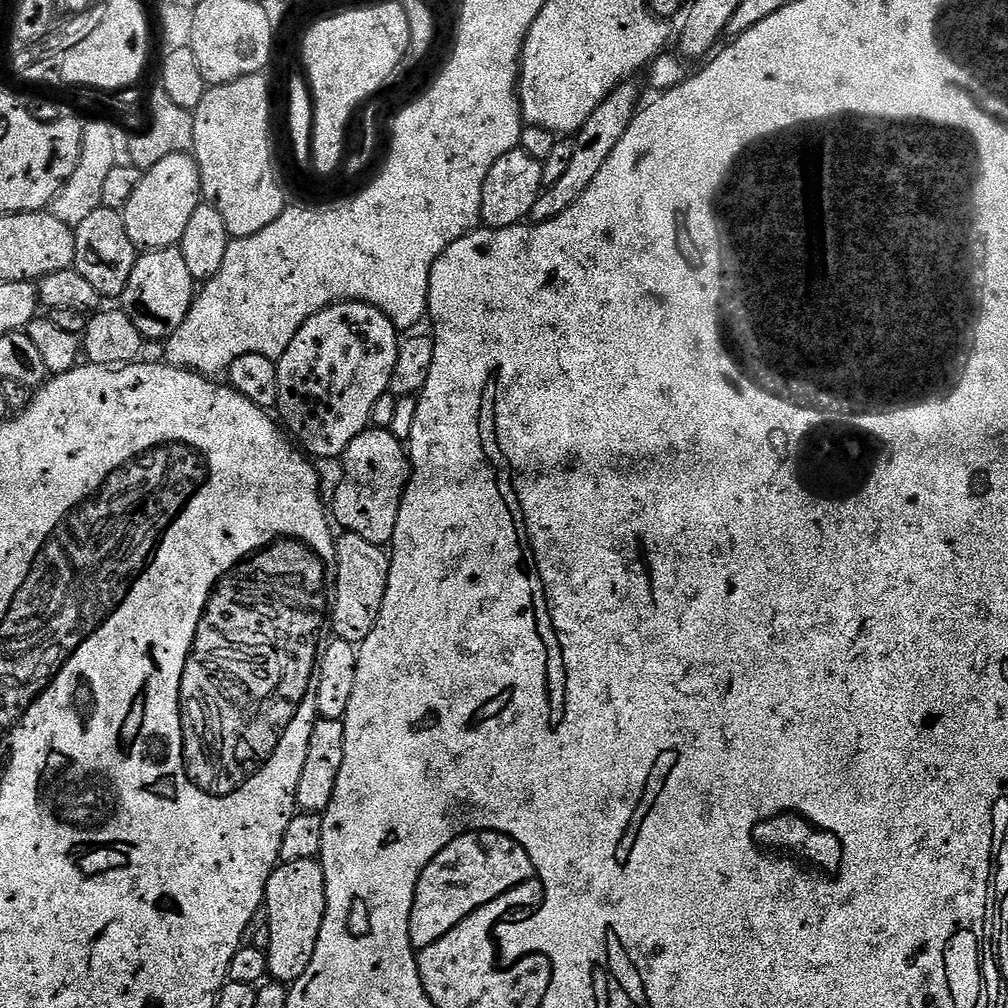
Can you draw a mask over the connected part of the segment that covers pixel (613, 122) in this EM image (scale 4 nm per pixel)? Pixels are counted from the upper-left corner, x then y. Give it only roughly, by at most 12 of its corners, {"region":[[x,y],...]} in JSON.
{"region":[[625,82],[575,133],[570,170],[534,202],[533,221],[574,206],[641,103]]}

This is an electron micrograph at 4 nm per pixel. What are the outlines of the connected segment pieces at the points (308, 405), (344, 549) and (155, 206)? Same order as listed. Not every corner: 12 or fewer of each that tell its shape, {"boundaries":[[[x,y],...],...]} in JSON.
{"boundaries":[[[342,300],[276,361],[309,457],[343,457],[389,392],[401,333]],[[335,537],[330,628],[359,645],[386,598],[390,556]],[[170,154],[122,209],[140,250],[177,247],[201,202],[200,171]]]}

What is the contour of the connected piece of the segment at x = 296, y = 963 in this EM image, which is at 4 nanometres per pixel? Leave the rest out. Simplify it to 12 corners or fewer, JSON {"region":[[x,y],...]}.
{"region":[[319,859],[277,864],[264,891],[268,976],[291,986],[326,914]]}

